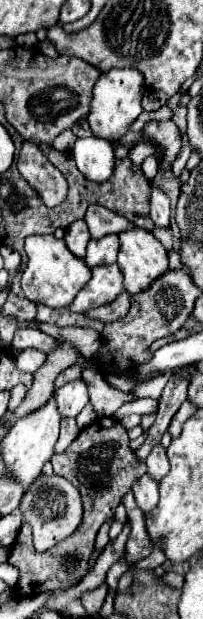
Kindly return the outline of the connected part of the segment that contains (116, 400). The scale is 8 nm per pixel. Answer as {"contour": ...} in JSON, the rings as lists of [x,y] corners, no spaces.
{"contour":[[[86,367],[82,375],[86,375],[86,383],[90,381],[90,403],[94,405],[98,415],[112,417],[124,403],[130,403],[136,399],[134,393],[120,393],[120,391],[112,389],[104,381],[102,371],[98,371],[96,367]]]}

